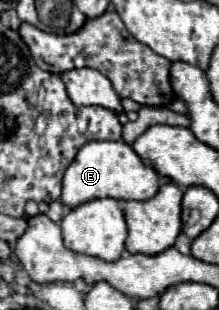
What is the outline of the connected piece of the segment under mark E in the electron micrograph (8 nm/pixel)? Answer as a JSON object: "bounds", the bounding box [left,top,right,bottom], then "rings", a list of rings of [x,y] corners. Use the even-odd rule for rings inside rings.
{"bounds":[59,141,159,209],"rings":[[[89,141],[75,155],[63,175],[63,191],[59,201],[73,209],[91,199],[111,197],[119,201],[145,201],[159,189],[159,175],[153,167],[143,165],[131,145],[125,141]]]}

